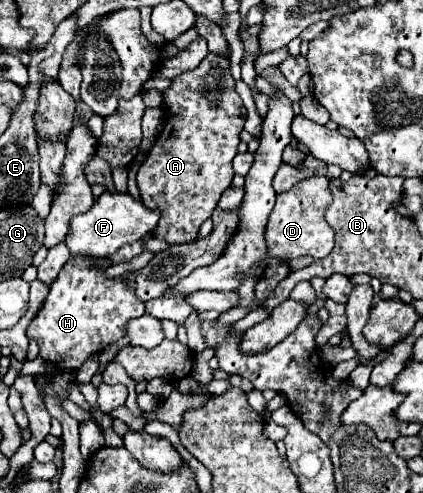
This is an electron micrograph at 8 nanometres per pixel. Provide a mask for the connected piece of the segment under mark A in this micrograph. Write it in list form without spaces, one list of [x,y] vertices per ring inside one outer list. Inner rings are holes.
[[[231,51],[225,57],[207,53],[197,69],[177,75],[171,87],[161,93],[165,125],[139,167],[137,187],[143,205],[161,213],[151,235],[171,245],[189,243],[199,235],[201,223],[213,215],[221,193],[231,187],[235,175],[231,161],[237,155],[247,109],[235,91],[229,55]]]

